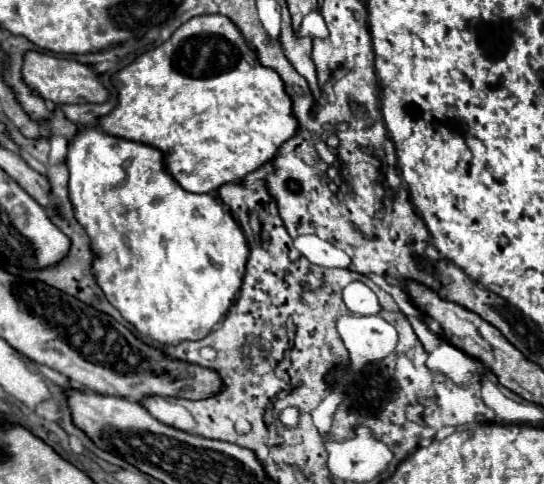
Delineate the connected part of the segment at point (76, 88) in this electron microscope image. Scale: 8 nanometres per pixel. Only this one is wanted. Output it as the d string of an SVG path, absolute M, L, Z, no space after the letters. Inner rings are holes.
M40 50L26 52L22 64L22 80L32 90L32 94L38 94L44 100L52 100L58 106L80 104L82 100L96 102L96 104L108 100L108 90L100 84L98 74L90 66L84 66L76 60L60 60L50 52L40 52Z

